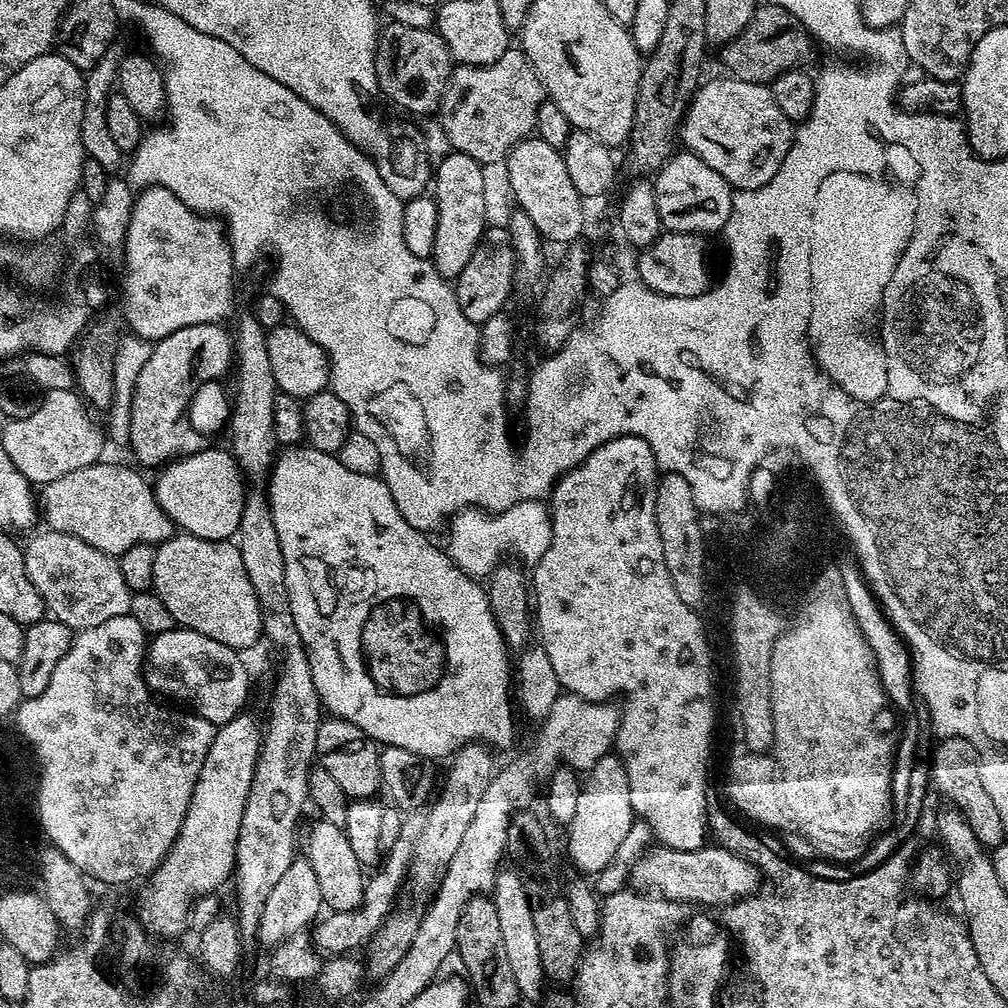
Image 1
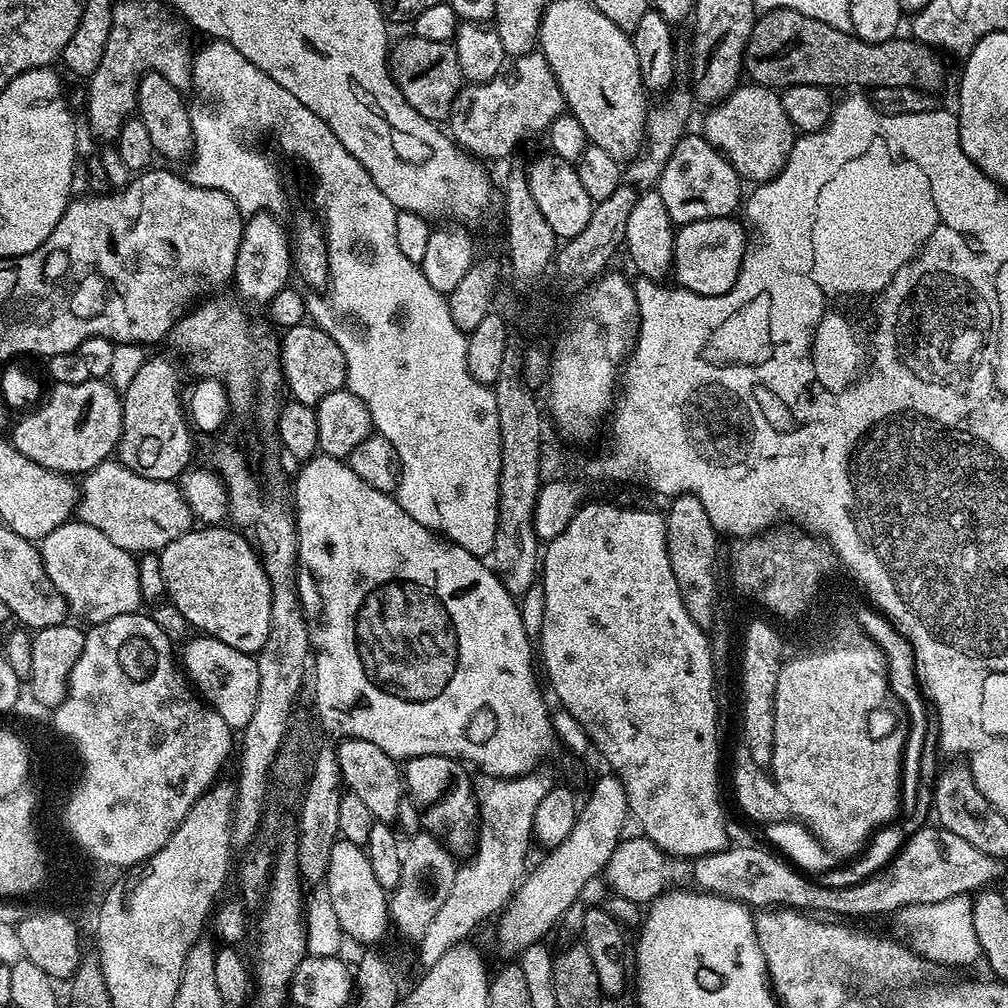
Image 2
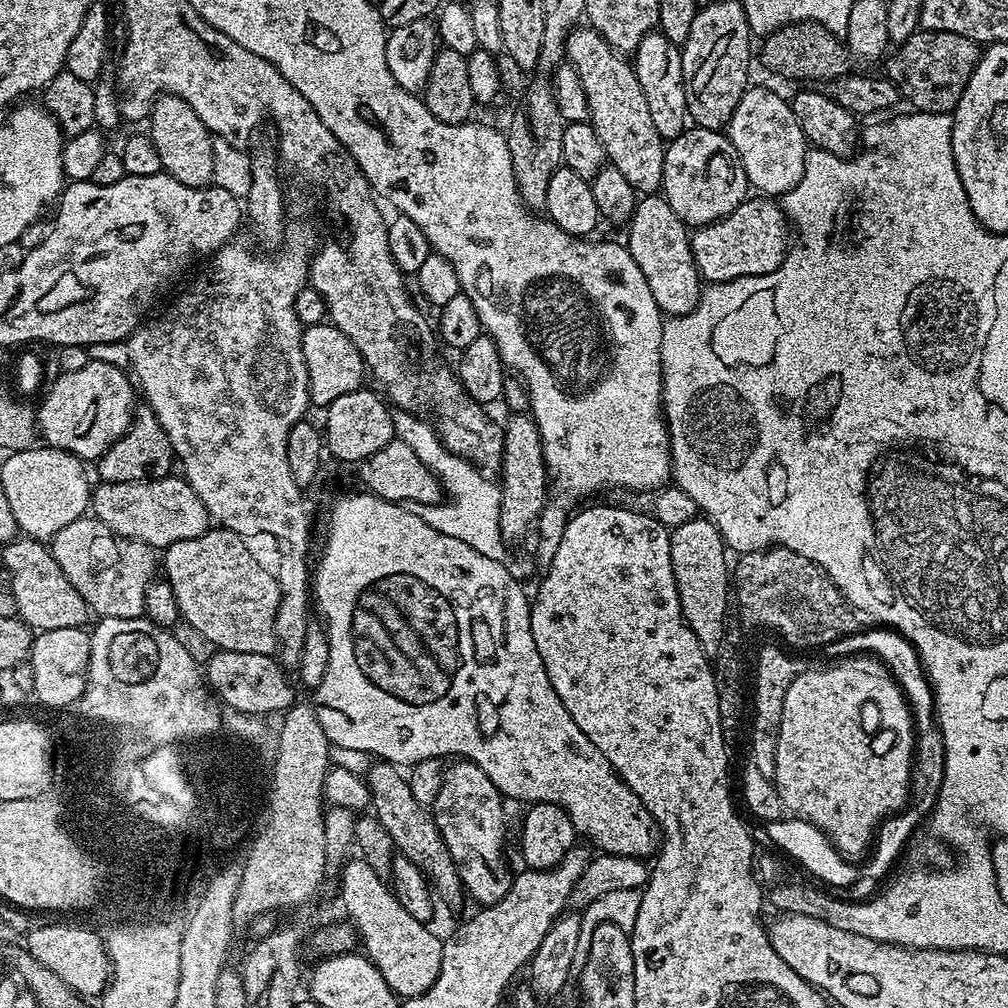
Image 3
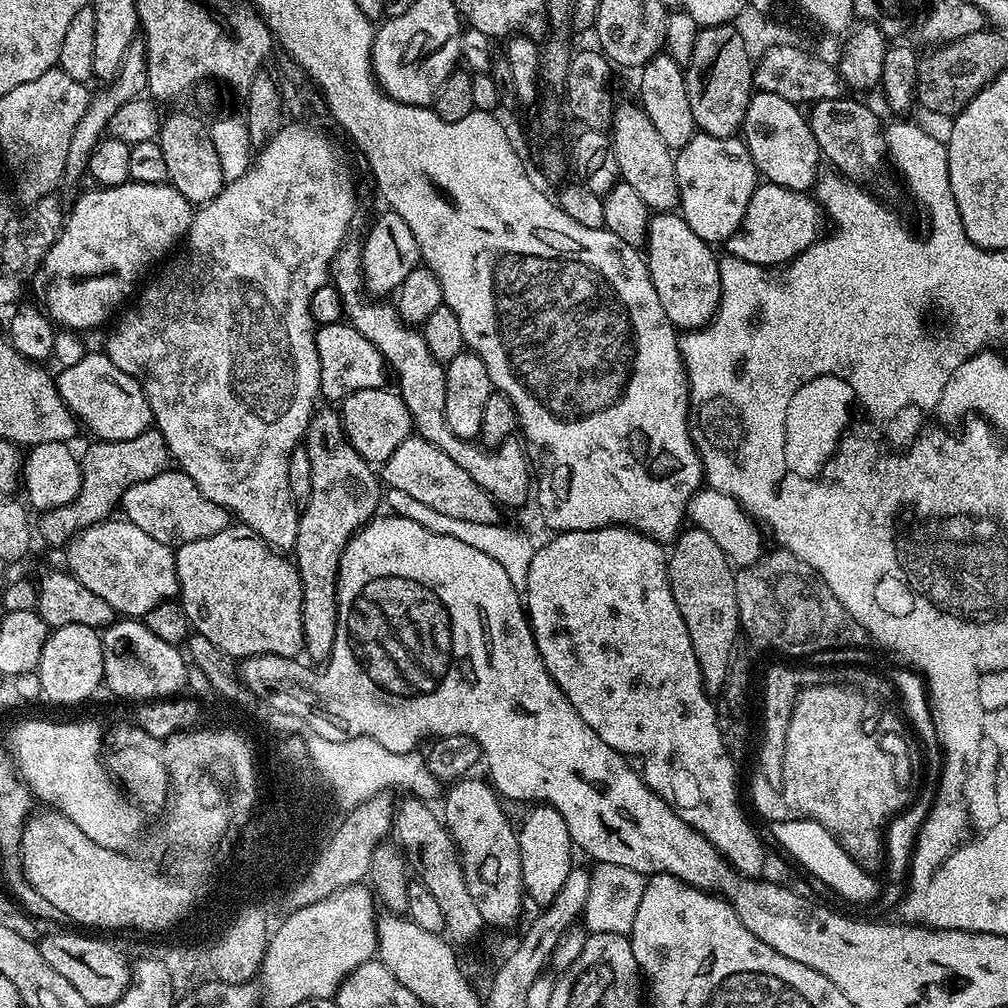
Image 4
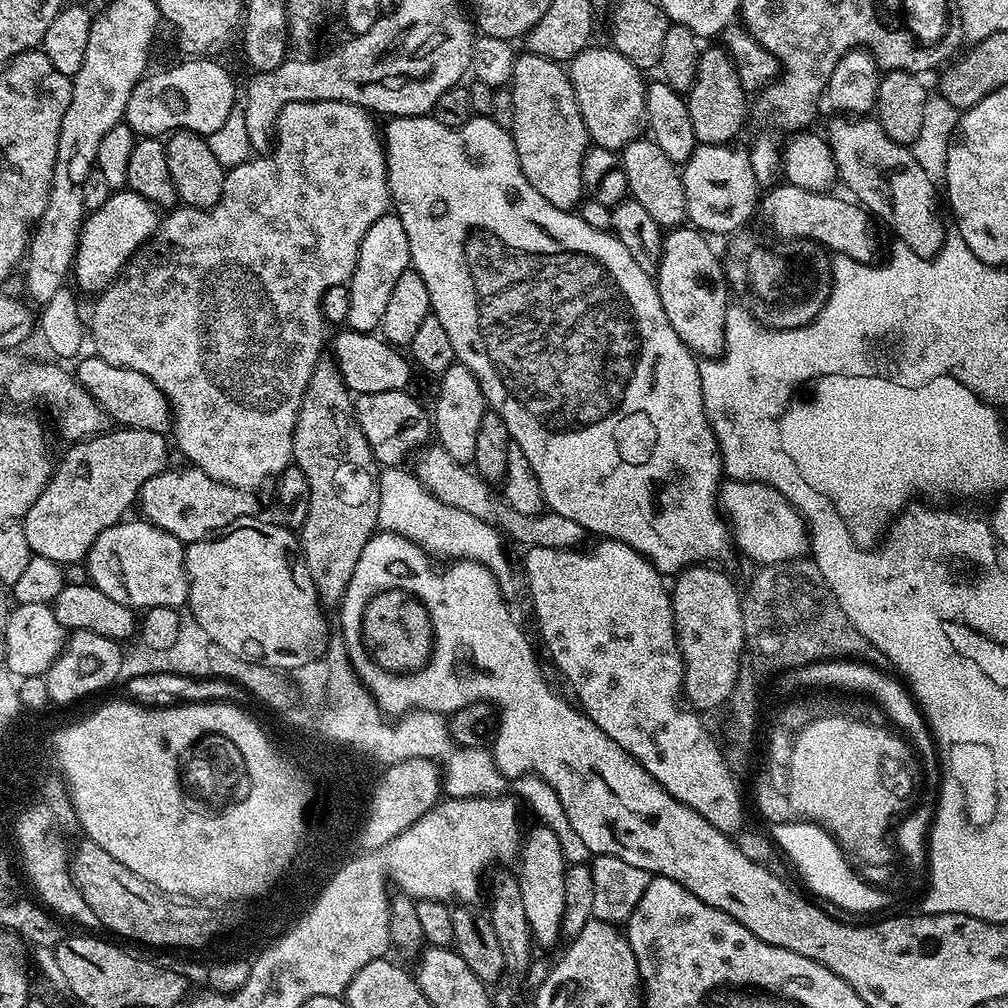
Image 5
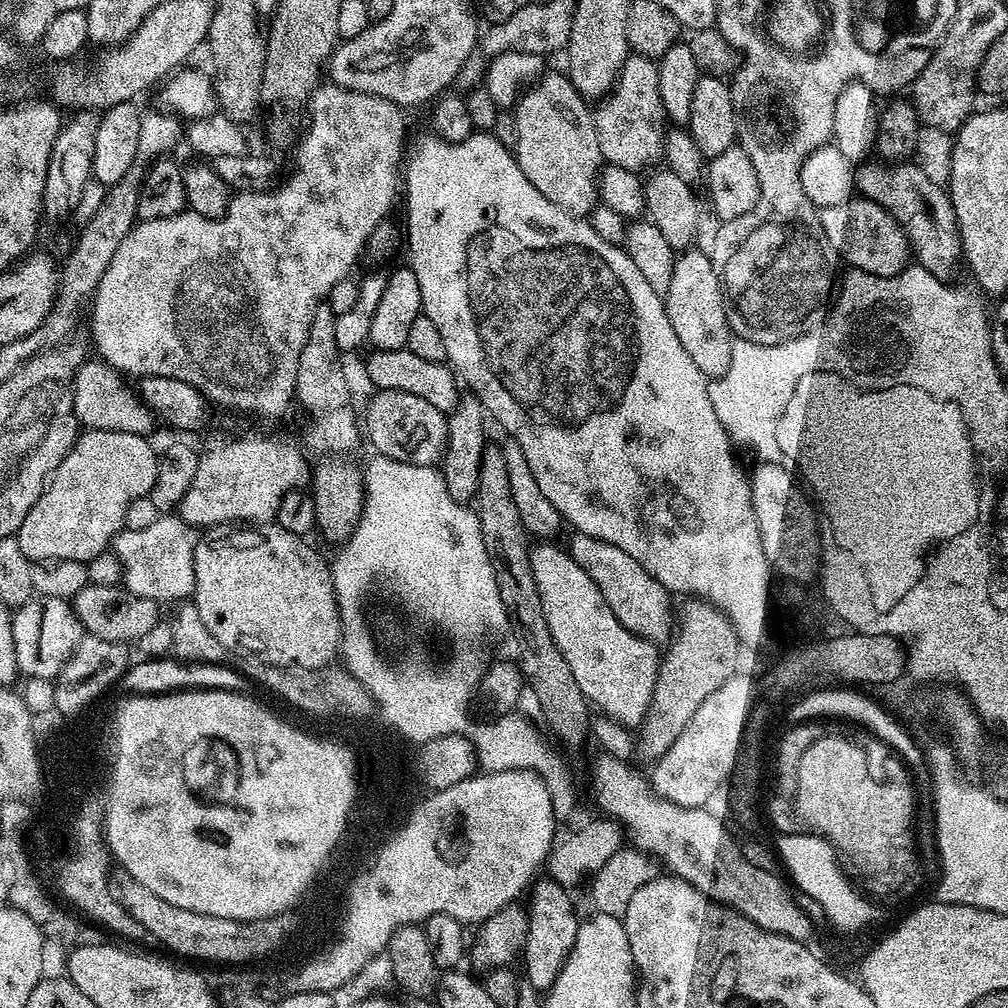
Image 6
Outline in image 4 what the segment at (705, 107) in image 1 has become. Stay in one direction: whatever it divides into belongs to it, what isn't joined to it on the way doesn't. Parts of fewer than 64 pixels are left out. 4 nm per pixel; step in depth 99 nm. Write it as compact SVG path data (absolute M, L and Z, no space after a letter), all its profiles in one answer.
M753 91L742 129L742 139L754 158L757 173L767 183L808 192L821 175L820 147L808 125L808 117L797 105L773 92Z

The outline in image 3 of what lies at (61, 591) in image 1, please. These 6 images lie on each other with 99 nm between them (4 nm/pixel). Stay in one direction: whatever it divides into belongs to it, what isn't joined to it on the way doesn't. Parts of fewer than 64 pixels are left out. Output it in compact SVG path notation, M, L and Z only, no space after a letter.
M85 514L58 530L50 540L50 547L52 557L62 566L62 574L70 578L70 586L86 598L97 617L143 617L146 590L158 572L158 556L149 544L130 536L117 536L100 520Z

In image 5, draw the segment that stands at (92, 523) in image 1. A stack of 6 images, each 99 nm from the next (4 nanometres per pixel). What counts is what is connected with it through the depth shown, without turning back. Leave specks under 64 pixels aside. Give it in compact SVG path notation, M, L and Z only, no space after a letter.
M184 466L181 472L172 471L162 471L142 485L138 508L144 511L143 519L155 528L166 530L166 534L174 534L181 544L187 546L209 539L238 518L257 515L255 491L218 482L201 468Z

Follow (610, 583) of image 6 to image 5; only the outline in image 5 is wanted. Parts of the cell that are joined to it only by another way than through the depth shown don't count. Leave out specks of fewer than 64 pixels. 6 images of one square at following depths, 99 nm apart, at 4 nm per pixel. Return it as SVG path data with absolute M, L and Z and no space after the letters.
M425 446L415 453L416 468L414 475L420 485L434 498L438 498L446 506L454 506L458 510L466 510L466 514L474 514L478 522L486 522L492 528L499 530L505 537L517 540L523 546L533 548L575 548L586 539L586 533L578 522L570 518L562 518L557 512L543 511L539 516L518 514L507 502L503 495L492 493L493 485L476 475L471 467L461 461L450 458L446 449L439 446Z

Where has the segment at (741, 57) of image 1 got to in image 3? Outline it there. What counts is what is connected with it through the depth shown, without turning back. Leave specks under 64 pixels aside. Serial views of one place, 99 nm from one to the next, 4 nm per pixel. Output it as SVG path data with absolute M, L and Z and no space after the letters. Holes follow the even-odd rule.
M798 20L773 27L773 32L764 40L764 45L759 45L758 60L761 60L770 71L776 76L785 76L788 80L821 80L827 82L837 80L840 76L849 75L853 71L854 57L848 50L839 35L831 32L829 25L814 20ZM918 30L895 51L887 57L886 75L896 83L901 97L909 100L917 112L948 114L958 106L962 90L966 90L966 82L970 82L970 74L974 74L980 61L982 48L970 38L962 38L962 34Z

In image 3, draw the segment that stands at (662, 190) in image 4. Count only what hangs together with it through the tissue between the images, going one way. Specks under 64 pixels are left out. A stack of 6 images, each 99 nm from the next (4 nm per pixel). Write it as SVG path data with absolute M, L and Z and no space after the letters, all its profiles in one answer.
M577 26L568 36L567 63L576 69L582 82L582 90L588 95L588 115L594 126L594 134L598 134L602 146L608 155L608 164L617 168L630 186L640 194L656 194L661 191L664 182L664 150L666 142L654 130L654 122L650 119L650 109L646 106L646 94L642 94L642 86L636 77L635 67L628 64L621 53L615 52L608 43L591 26Z

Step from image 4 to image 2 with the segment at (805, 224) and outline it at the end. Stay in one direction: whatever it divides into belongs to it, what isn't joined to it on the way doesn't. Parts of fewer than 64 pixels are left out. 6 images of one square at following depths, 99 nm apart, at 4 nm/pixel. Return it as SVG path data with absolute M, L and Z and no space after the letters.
M732 216L706 218L675 229L671 275L676 276L675 283L679 287L699 296L721 296L734 286L744 261L744 251L750 243L745 225L737 220Z

